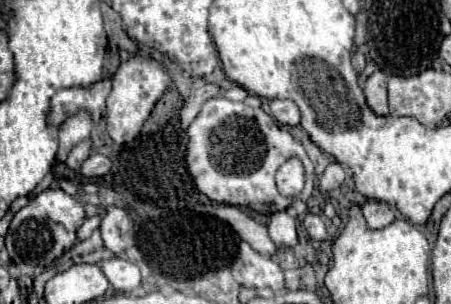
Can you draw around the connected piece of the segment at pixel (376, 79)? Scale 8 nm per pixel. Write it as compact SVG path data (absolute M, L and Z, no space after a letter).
M375 71L367 81L363 89L367 97L367 105L375 115L389 115L387 109L387 75L383 71Z

